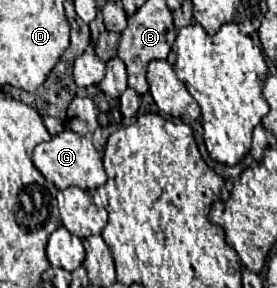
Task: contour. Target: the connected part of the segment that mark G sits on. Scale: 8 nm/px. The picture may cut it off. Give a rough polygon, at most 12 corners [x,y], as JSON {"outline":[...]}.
{"outline":[[65,128],[33,164],[59,190],[91,190],[107,174],[91,138]]}

